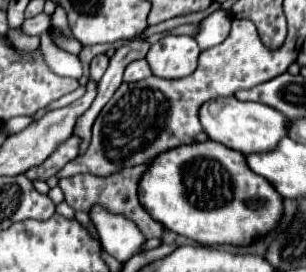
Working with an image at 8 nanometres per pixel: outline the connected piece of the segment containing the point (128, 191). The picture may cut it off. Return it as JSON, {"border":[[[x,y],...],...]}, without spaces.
{"border":[[[136,166],[136,168],[126,168],[126,170],[118,172],[116,176],[106,176],[106,178],[98,178],[98,176],[92,176],[92,174],[76,174],[76,176],[70,176],[70,178],[62,178],[58,186],[62,188],[62,192],[66,196],[66,202],[74,210],[82,210],[82,212],[90,214],[90,210],[94,206],[102,206],[104,210],[108,210],[112,214],[120,214],[120,216],[132,220],[146,238],[162,238],[164,226],[160,222],[156,222],[142,208],[142,204],[138,200],[138,186],[140,186],[140,180],[142,180],[146,170],[148,170],[148,166]]]}

